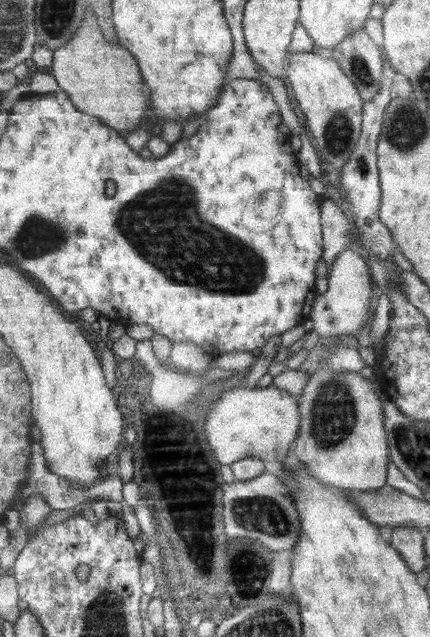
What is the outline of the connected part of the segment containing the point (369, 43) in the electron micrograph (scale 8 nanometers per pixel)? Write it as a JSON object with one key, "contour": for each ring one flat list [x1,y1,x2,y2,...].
{"contour":[[361,28,358,32,353,32,345,38,345,41,333,50,333,59,339,62,342,70,353,79,358,90,361,91,361,97,365,102,370,102,379,92,385,80,385,56,382,46,374,43,374,40,368,36,368,32]]}

